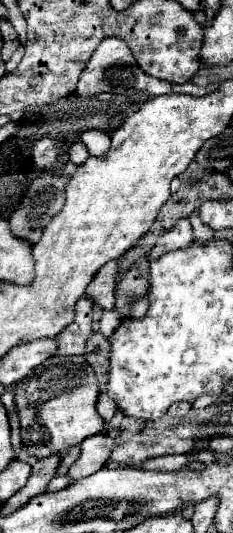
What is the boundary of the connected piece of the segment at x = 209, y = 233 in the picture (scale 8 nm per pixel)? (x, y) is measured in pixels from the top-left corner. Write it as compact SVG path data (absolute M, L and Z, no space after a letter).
M194 212L194 214L190 216L190 224L192 224L192 228L194 228L194 240L196 240L196 242L206 244L206 242L214 240L214 230L208 230L208 228L204 226L204 222L200 222L198 212Z

